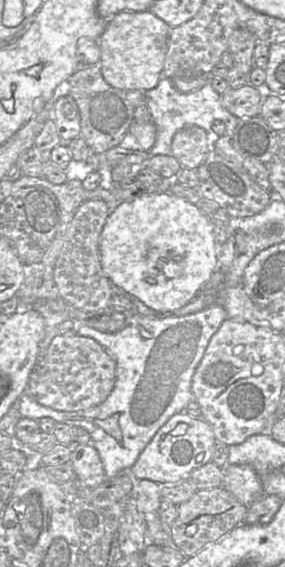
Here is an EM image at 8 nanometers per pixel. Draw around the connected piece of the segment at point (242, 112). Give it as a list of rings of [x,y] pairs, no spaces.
[[[252,85],[229,88],[221,95],[223,107],[237,118],[260,116],[264,97]]]

